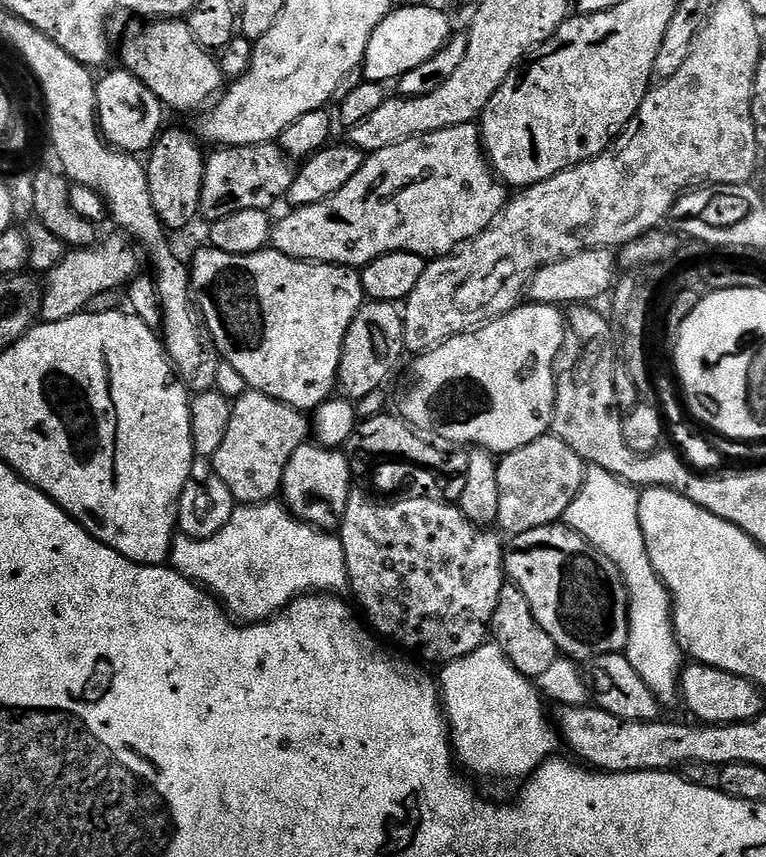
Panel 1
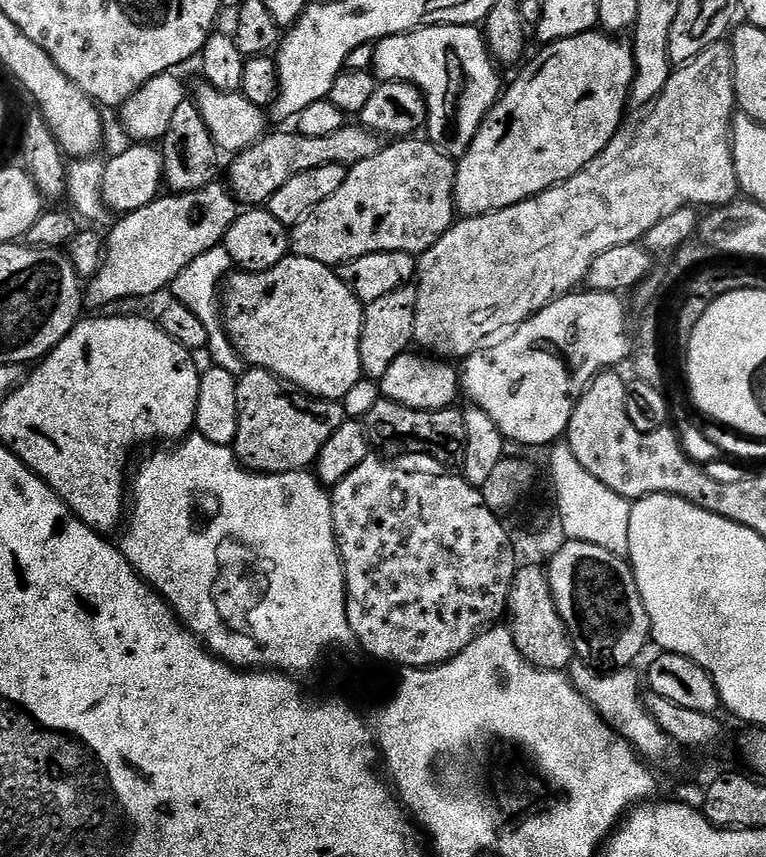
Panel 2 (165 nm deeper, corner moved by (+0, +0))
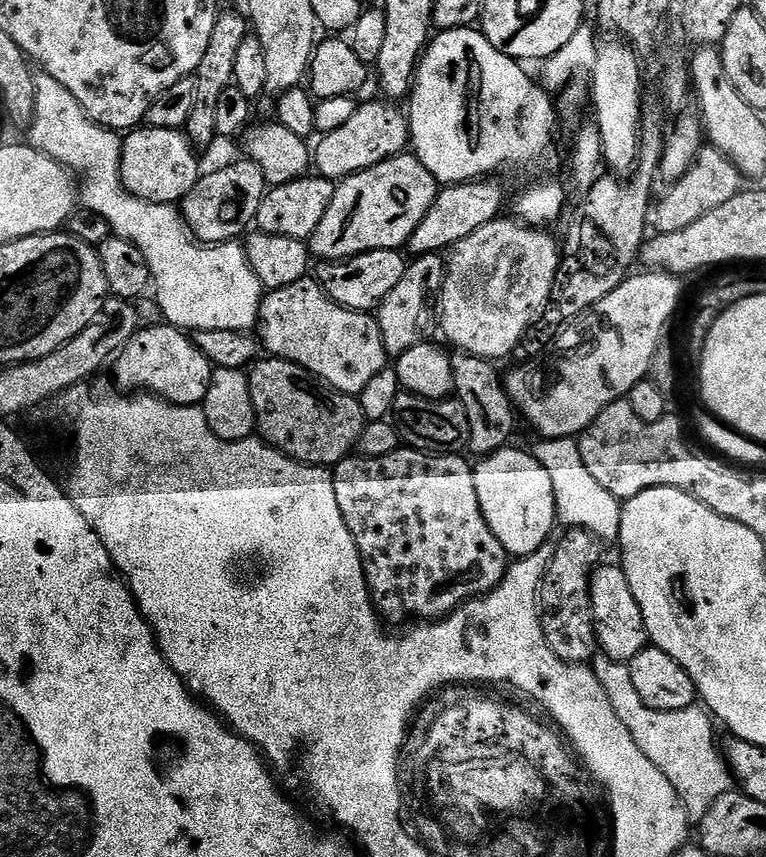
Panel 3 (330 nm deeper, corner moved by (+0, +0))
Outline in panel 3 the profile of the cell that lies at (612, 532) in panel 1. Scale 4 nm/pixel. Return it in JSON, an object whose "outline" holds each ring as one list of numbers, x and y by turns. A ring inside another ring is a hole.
{"outline":[[567,436,549,440,540,438,535,442,536,448,531,449,531,454,546,470,546,474,550,474,559,523,568,528,586,530,601,542,619,541,622,526,621,501,616,500,610,490,603,488,590,474,590,470,586,470,586,462,582,462,579,439]]}

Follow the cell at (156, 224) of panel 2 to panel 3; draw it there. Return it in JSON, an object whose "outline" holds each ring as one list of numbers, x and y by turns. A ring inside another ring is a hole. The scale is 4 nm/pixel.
{"outline":[[240,158,237,164,229,168,220,168,217,172,205,171,201,175,194,190,190,190,190,194,186,194,182,201,182,219,189,233,199,243,227,244,243,237,255,225,258,206,265,191,264,175,260,167,253,160]]}

